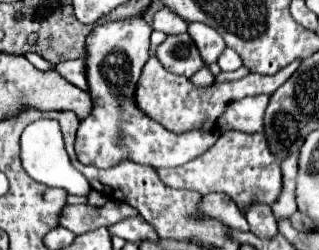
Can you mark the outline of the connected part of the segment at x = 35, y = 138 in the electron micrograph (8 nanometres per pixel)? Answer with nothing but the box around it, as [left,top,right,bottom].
[20,120,92,196]

